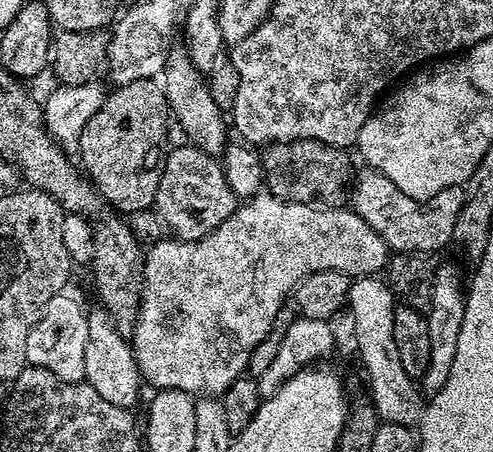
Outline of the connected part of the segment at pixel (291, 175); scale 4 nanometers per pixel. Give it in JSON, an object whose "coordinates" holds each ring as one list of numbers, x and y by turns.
{"coordinates":[[319,140,271,142,265,145,260,156,265,191,276,198,297,204,341,205,345,201,342,199,345,196,347,199,352,188,350,154]]}

